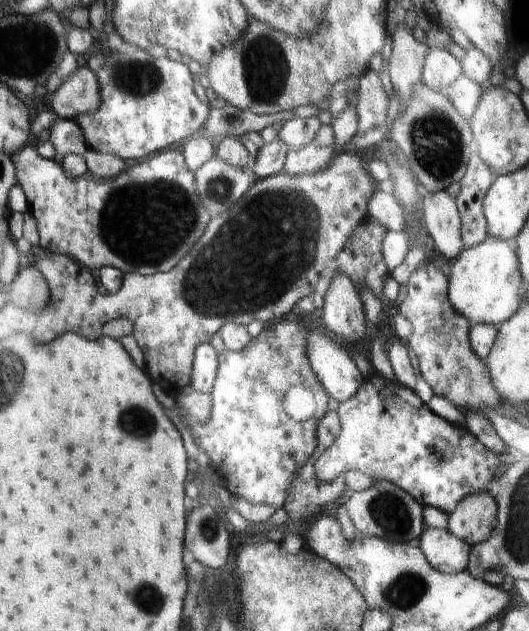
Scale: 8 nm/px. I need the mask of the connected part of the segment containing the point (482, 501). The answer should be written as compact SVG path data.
M493 494L469 495L448 515L447 530L469 546L485 542L493 532L497 513L498 506Z

